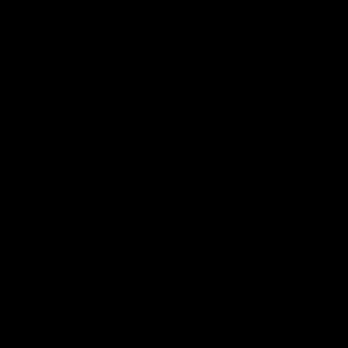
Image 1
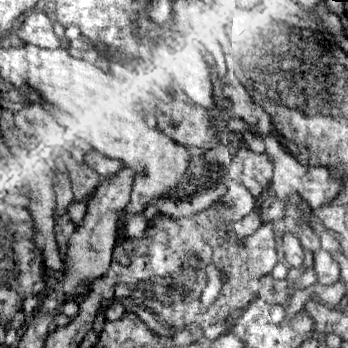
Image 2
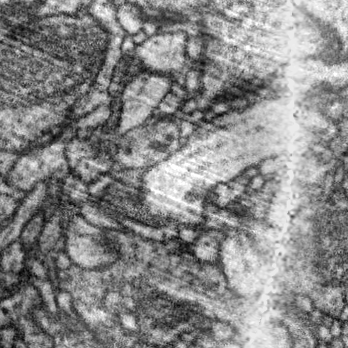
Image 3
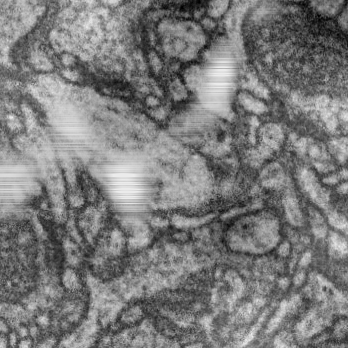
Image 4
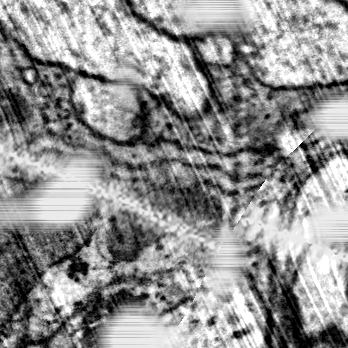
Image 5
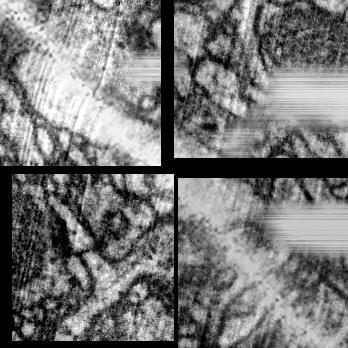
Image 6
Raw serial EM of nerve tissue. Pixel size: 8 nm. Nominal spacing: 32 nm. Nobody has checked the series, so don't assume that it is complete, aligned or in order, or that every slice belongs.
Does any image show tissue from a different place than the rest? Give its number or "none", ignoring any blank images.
5

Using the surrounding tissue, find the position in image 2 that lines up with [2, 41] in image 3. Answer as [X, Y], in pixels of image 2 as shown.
[338, 52]

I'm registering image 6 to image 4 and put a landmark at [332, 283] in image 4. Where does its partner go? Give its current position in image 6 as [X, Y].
[343, 297]

